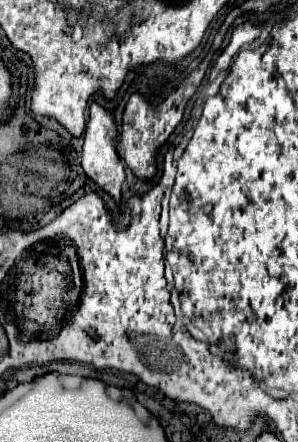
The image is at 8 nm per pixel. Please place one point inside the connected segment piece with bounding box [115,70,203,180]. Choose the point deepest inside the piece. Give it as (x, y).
(145, 129)

